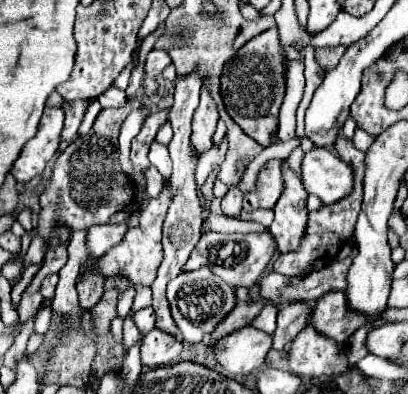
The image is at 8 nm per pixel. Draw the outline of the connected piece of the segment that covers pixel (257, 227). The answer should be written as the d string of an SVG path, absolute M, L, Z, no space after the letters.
M209 215L207 227L217 233L261 233L267 227L255 221L237 221L227 215Z

